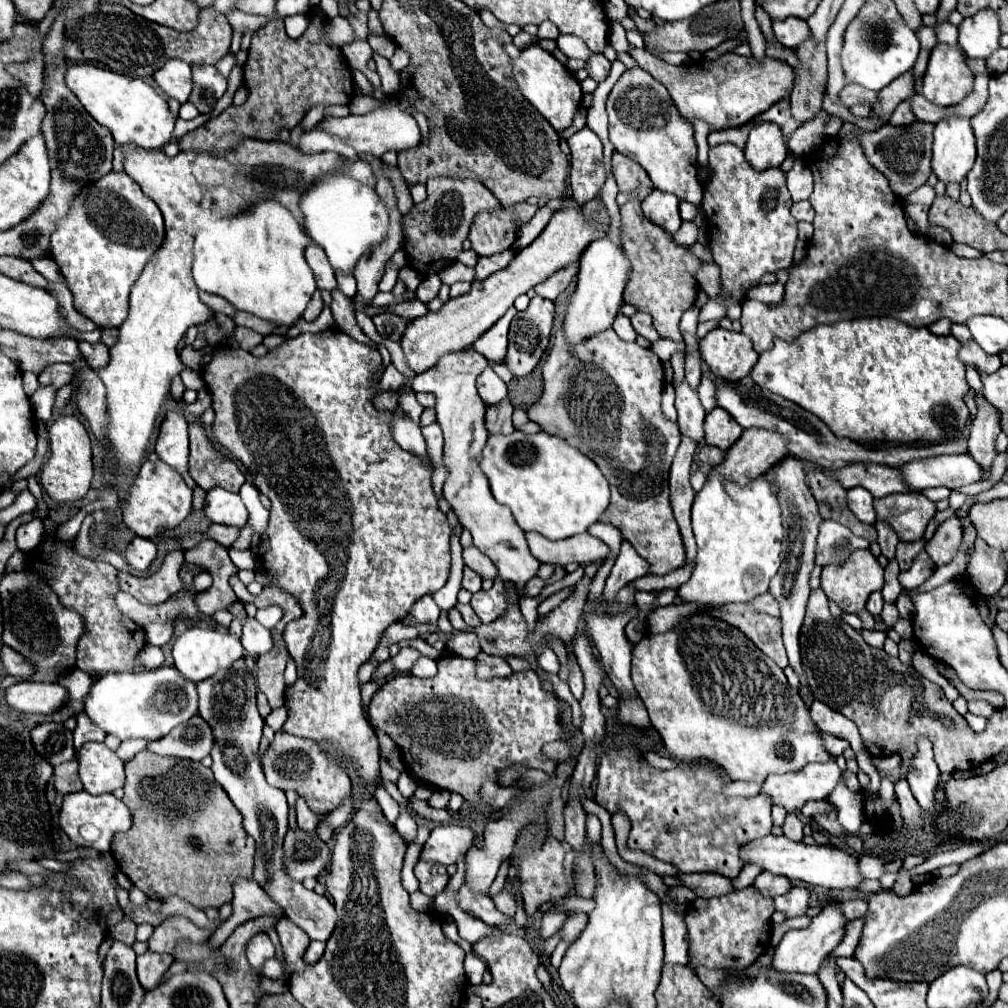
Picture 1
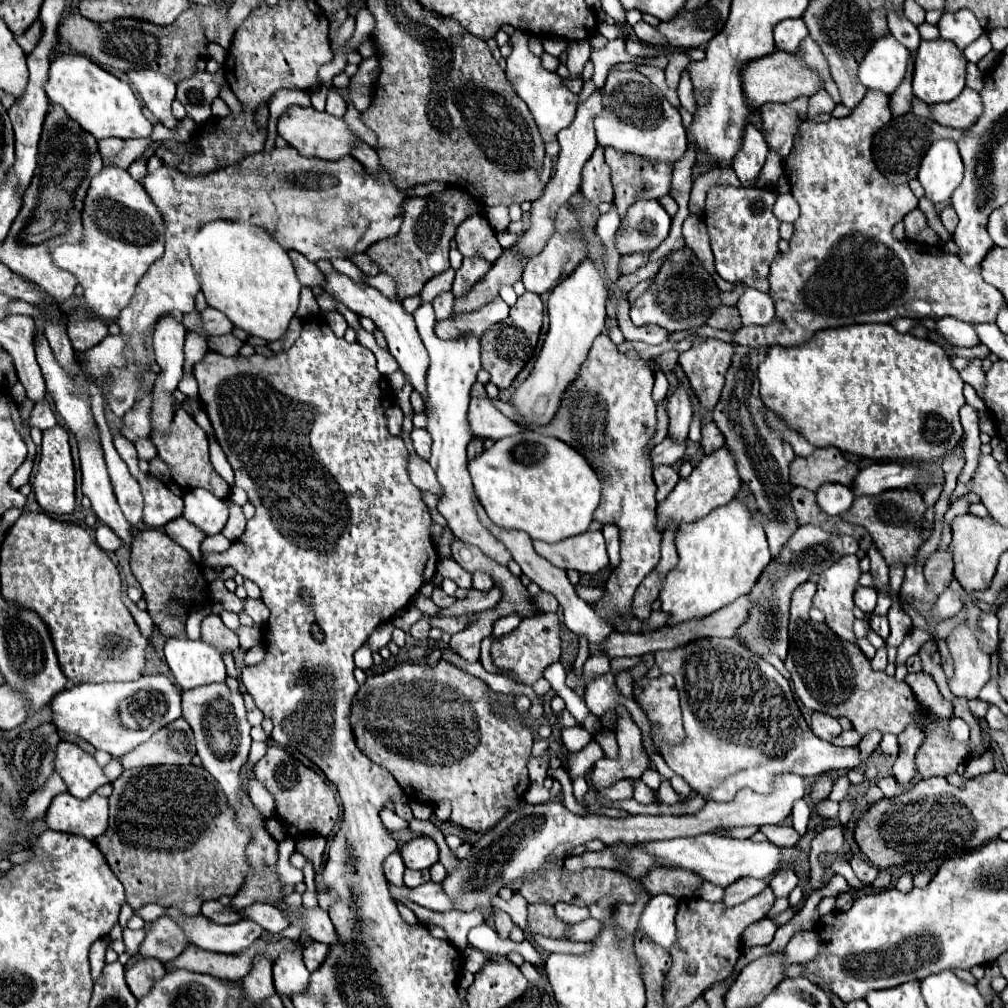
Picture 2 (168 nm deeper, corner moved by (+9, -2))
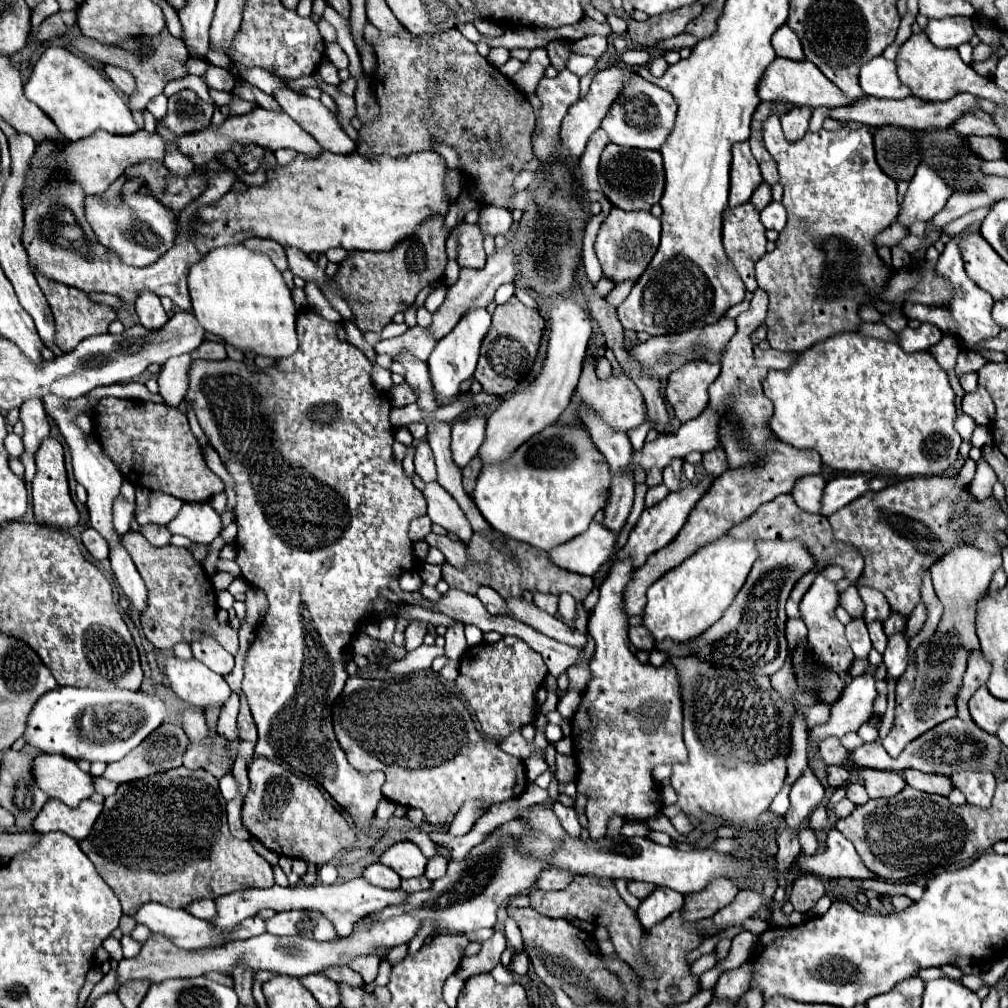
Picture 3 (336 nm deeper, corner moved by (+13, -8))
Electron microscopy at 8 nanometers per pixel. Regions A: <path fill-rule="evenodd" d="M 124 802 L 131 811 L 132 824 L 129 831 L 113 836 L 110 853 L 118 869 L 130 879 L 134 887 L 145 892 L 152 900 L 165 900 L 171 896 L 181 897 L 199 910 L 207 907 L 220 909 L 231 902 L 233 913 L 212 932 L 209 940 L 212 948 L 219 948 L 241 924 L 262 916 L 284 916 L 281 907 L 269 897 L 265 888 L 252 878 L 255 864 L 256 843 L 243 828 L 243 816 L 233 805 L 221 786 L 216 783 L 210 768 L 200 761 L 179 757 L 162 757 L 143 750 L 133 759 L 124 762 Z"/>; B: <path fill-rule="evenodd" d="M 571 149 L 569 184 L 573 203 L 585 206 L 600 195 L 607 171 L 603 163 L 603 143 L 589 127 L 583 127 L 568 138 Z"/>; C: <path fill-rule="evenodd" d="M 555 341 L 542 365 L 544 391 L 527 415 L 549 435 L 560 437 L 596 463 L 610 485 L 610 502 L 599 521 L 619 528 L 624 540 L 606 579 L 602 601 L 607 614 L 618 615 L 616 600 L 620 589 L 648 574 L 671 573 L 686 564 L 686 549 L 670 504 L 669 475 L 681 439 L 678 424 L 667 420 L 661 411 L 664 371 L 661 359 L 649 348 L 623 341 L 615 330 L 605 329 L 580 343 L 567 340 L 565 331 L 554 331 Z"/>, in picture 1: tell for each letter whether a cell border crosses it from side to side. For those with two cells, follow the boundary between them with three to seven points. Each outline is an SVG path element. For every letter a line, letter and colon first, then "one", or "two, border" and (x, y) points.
A: two, border (251, 878), (239, 876), (232, 883), (230, 901)
B: one
C: two, border (624, 540), (648, 562), (650, 573)

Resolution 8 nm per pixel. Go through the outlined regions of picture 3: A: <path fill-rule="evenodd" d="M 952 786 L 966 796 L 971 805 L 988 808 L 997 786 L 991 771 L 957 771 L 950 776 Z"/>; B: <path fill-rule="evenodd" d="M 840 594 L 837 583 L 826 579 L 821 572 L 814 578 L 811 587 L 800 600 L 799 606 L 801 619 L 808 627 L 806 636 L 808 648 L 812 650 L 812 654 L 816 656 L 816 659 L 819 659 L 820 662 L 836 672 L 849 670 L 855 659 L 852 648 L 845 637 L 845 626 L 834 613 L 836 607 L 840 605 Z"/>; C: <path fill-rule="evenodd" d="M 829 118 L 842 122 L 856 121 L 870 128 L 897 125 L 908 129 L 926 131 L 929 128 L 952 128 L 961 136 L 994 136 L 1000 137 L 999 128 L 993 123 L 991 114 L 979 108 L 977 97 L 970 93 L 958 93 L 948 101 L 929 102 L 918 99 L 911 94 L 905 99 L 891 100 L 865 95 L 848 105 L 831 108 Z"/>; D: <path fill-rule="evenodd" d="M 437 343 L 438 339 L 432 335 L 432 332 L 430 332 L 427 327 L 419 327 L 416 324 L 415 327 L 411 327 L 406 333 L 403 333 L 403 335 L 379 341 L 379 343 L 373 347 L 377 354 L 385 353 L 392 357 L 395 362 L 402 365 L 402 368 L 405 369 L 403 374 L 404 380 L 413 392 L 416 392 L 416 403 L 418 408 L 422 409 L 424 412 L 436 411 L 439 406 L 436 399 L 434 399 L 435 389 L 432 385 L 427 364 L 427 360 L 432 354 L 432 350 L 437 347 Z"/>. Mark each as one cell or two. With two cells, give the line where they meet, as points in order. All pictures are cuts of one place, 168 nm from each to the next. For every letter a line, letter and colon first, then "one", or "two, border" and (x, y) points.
A: one
B: one
C: two, border (979, 108), (964, 112), (951, 127)
D: two, border (395, 360), (403, 351), (407, 351), (426, 362)

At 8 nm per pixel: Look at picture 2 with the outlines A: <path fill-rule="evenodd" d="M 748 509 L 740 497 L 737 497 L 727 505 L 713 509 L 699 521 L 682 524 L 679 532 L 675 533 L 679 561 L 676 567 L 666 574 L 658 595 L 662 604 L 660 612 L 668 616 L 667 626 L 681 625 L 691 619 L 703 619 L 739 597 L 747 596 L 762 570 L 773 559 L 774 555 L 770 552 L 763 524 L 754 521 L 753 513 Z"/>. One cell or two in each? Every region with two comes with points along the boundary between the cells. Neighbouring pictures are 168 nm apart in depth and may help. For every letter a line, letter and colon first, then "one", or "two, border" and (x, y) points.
A: one

